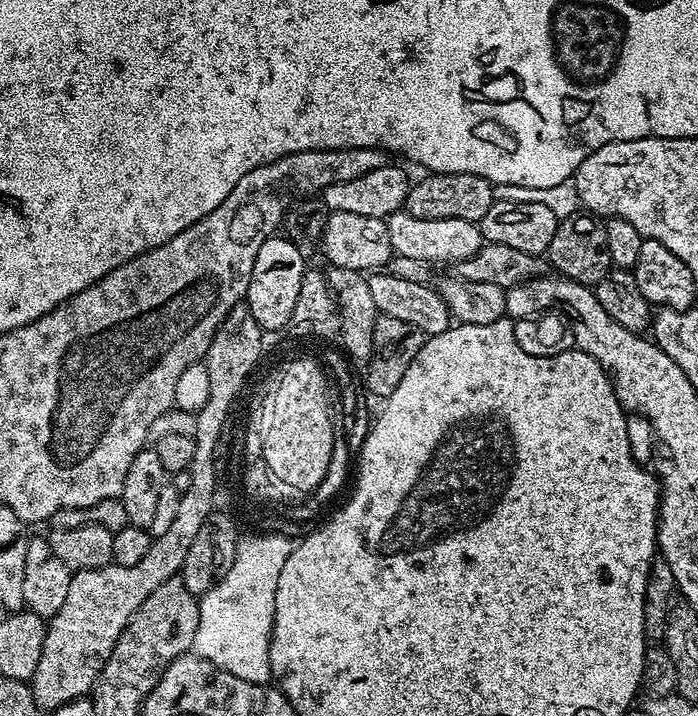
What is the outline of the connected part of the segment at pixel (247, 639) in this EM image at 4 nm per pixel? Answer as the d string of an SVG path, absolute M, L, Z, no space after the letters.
M276 532L254 535L241 535L237 539L234 566L226 570L222 582L208 591L206 606L200 610L194 652L198 656L207 656L210 663L226 670L226 674L234 674L234 678L267 684L273 679L270 642L278 577L282 575L282 566L286 566L286 558L290 558L294 544L289 537Z

